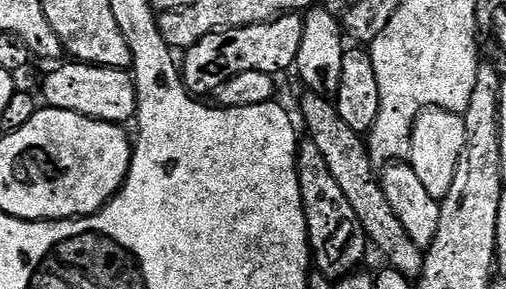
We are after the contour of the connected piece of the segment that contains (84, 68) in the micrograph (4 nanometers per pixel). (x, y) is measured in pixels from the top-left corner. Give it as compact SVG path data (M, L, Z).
M82 62L60 63L43 80L42 103L57 110L73 110L94 120L126 125L126 120L136 115L137 97L135 82L130 71L122 68L100 68L97 64Z

